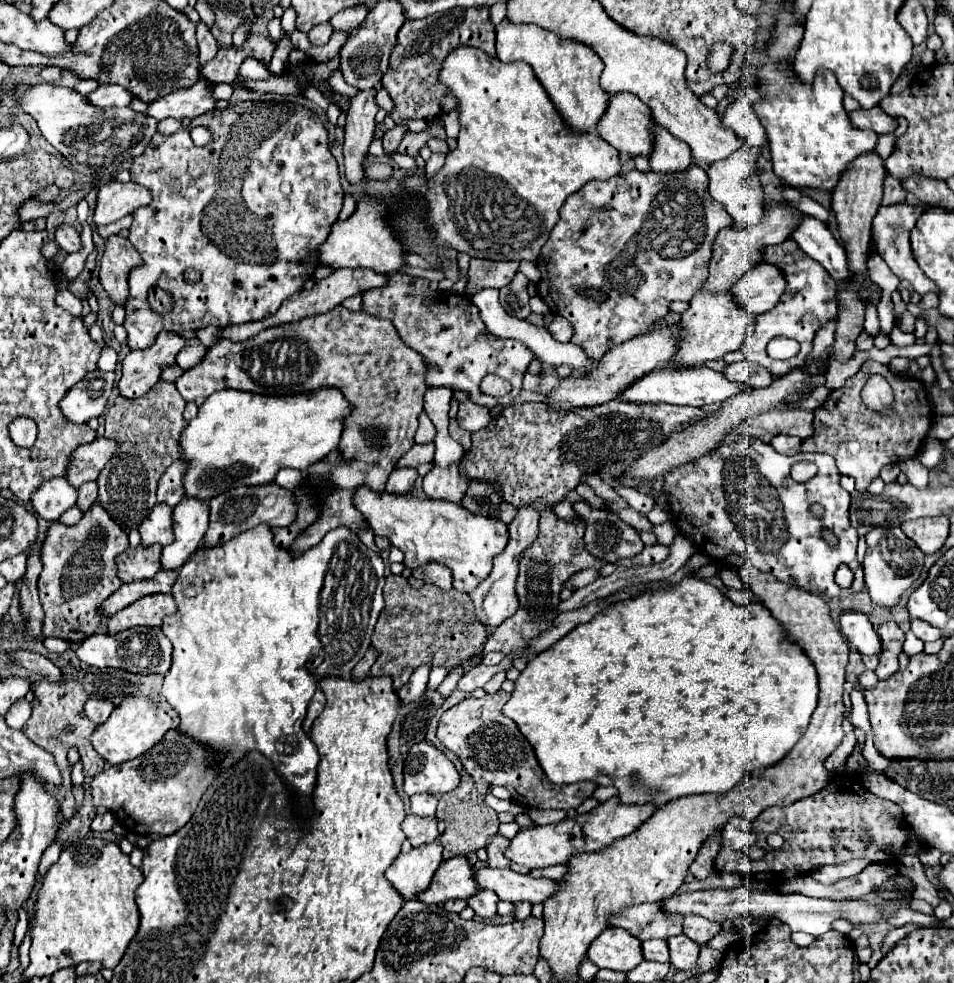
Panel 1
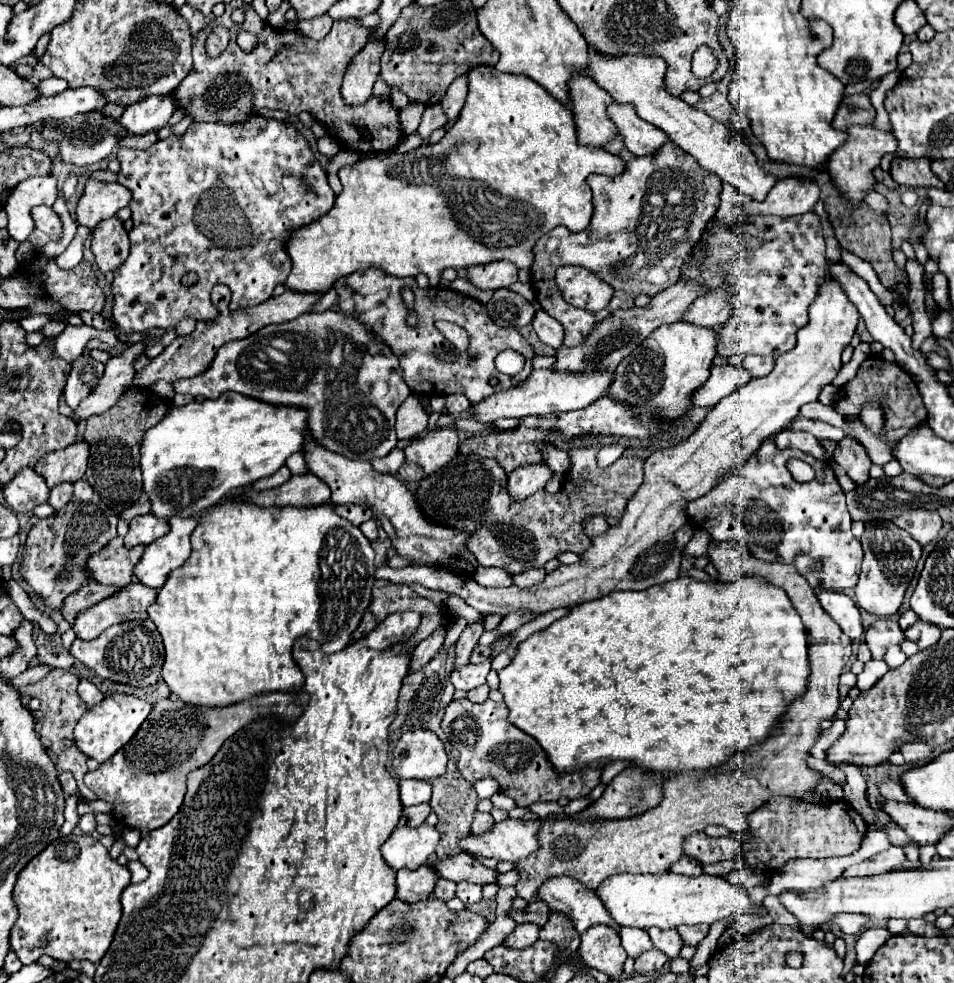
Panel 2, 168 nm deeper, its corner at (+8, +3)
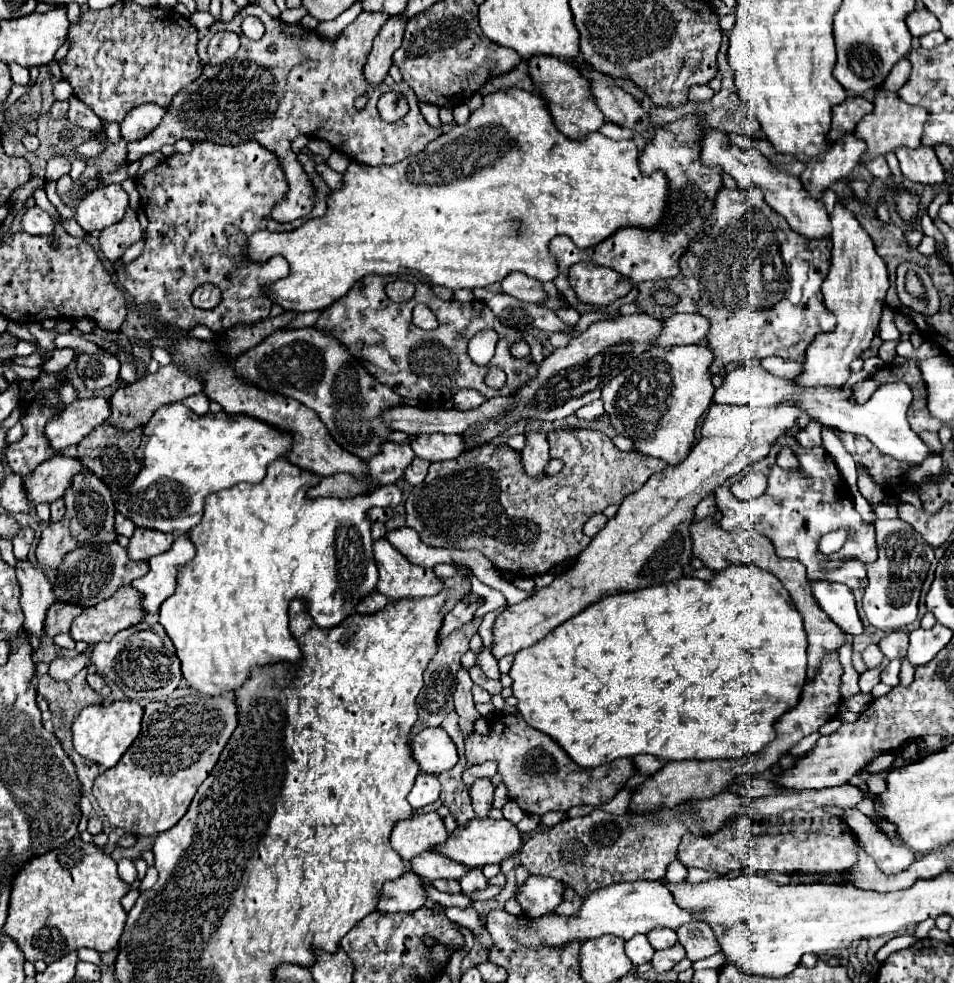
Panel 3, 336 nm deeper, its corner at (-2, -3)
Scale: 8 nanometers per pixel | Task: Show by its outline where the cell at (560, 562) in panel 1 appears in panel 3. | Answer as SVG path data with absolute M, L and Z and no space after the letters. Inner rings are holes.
M552 430L548 432L548 444L550 452L558 452L558 460L564 462L564 468L554 476L526 478L520 452L508 444L494 442L464 452L450 462L430 464L424 482L414 486L406 498L406 526L416 530L426 546L478 550L498 570L508 574L546 574L564 560L576 558L588 546L588 536L584 536L582 526L590 516L610 504L622 504L628 494L642 488L652 474L658 474L666 466L666 462L658 458L618 450L612 440L598 430Z

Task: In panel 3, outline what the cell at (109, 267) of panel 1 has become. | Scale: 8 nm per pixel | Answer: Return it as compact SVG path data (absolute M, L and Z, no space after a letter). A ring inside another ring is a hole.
M128 208L120 222L116 222L116 224L112 224L100 232L98 242L100 242L100 248L106 254L106 258L110 262L114 262L124 254L124 250L128 246L132 246L140 238L142 238L140 222L136 218L136 212L132 208Z

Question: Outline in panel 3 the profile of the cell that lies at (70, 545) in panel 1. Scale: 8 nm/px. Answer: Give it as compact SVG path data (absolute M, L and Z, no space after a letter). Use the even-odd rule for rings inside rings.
M86 468L82 470L82 474L76 474L74 484L70 486L70 490L66 490L62 500L66 504L64 518L60 522L48 524L44 528L40 542L38 542L38 548L36 548L38 562L52 568L52 570L56 570L60 566L64 554L74 550L74 546L82 546L88 542L116 540L116 534L114 534L116 510L114 510L114 502L112 502L112 492L96 474L90 474Z

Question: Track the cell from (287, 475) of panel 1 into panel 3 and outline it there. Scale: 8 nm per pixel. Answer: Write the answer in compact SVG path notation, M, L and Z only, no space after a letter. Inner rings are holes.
M278 458L268 466L266 478L254 486L238 484L230 490L208 494L204 516L188 538L196 548L196 556L186 566L178 568L178 584L174 596L160 606L160 624L168 630L182 662L184 680L202 694L214 696L232 692L242 686L252 666L274 664L280 660L298 662L300 650L288 630L288 604L294 598L310 600L310 616L320 628L332 628L354 614L360 598L370 594L378 582L378 570L372 554L368 510L374 506L398 506L402 490L396 484L376 488L366 496L308 500L308 486L318 484L320 478Z

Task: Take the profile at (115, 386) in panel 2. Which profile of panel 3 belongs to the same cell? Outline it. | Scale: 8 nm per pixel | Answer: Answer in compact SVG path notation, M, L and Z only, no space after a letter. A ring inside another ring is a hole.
M88 398L74 400L64 406L58 418L46 424L46 438L50 442L50 450L62 452L64 448L78 444L90 430L100 426L110 416L110 404L104 398Z

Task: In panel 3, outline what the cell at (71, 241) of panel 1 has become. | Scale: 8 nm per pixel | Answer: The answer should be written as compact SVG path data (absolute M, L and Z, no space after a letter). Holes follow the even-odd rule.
M34 206L34 208L28 208L28 210L22 212L20 226L22 226L22 230L26 230L28 234L34 234L34 236L44 236L44 234L50 236L54 222L52 222L48 212Z

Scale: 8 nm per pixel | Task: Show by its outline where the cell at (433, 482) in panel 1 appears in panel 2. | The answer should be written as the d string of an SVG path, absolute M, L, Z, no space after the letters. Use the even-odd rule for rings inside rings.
M440 428L434 434L426 434L420 442L408 444L404 448L406 460L416 462L424 470L424 476L444 468L452 458L456 458L460 446L460 438L454 428Z

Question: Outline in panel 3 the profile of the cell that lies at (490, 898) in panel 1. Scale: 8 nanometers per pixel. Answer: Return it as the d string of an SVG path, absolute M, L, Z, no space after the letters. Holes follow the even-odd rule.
M470 868L458 882L460 882L460 886L462 886L464 892L488 888L488 886L486 886L486 876L482 874L482 868Z

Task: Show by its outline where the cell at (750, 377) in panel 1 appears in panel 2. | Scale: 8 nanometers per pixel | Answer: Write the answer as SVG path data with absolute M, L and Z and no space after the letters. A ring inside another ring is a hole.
M746 356L744 368L752 374L752 378L764 376L774 368L774 358L770 358L770 356Z

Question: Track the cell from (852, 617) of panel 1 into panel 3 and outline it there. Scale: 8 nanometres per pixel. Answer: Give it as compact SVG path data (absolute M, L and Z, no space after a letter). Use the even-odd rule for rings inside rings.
M810 582L810 586L814 598L818 600L818 606L830 616L834 624L852 636L860 636L864 632L864 626L856 612L854 594L848 586L842 586L838 582Z

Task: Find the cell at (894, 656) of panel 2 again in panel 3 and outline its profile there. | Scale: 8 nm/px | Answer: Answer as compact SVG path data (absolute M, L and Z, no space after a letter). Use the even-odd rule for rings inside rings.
M892 660L886 670L880 674L880 682L888 684L888 686L896 686L898 684L898 672L900 672L900 662Z

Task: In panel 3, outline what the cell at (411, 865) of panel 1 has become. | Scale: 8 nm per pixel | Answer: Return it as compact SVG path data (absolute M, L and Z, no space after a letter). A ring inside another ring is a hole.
M438 812L428 814L412 814L412 818L396 822L390 844L402 856L402 860L410 860L426 850L432 850L436 844L446 842L448 832L444 828L444 820Z

